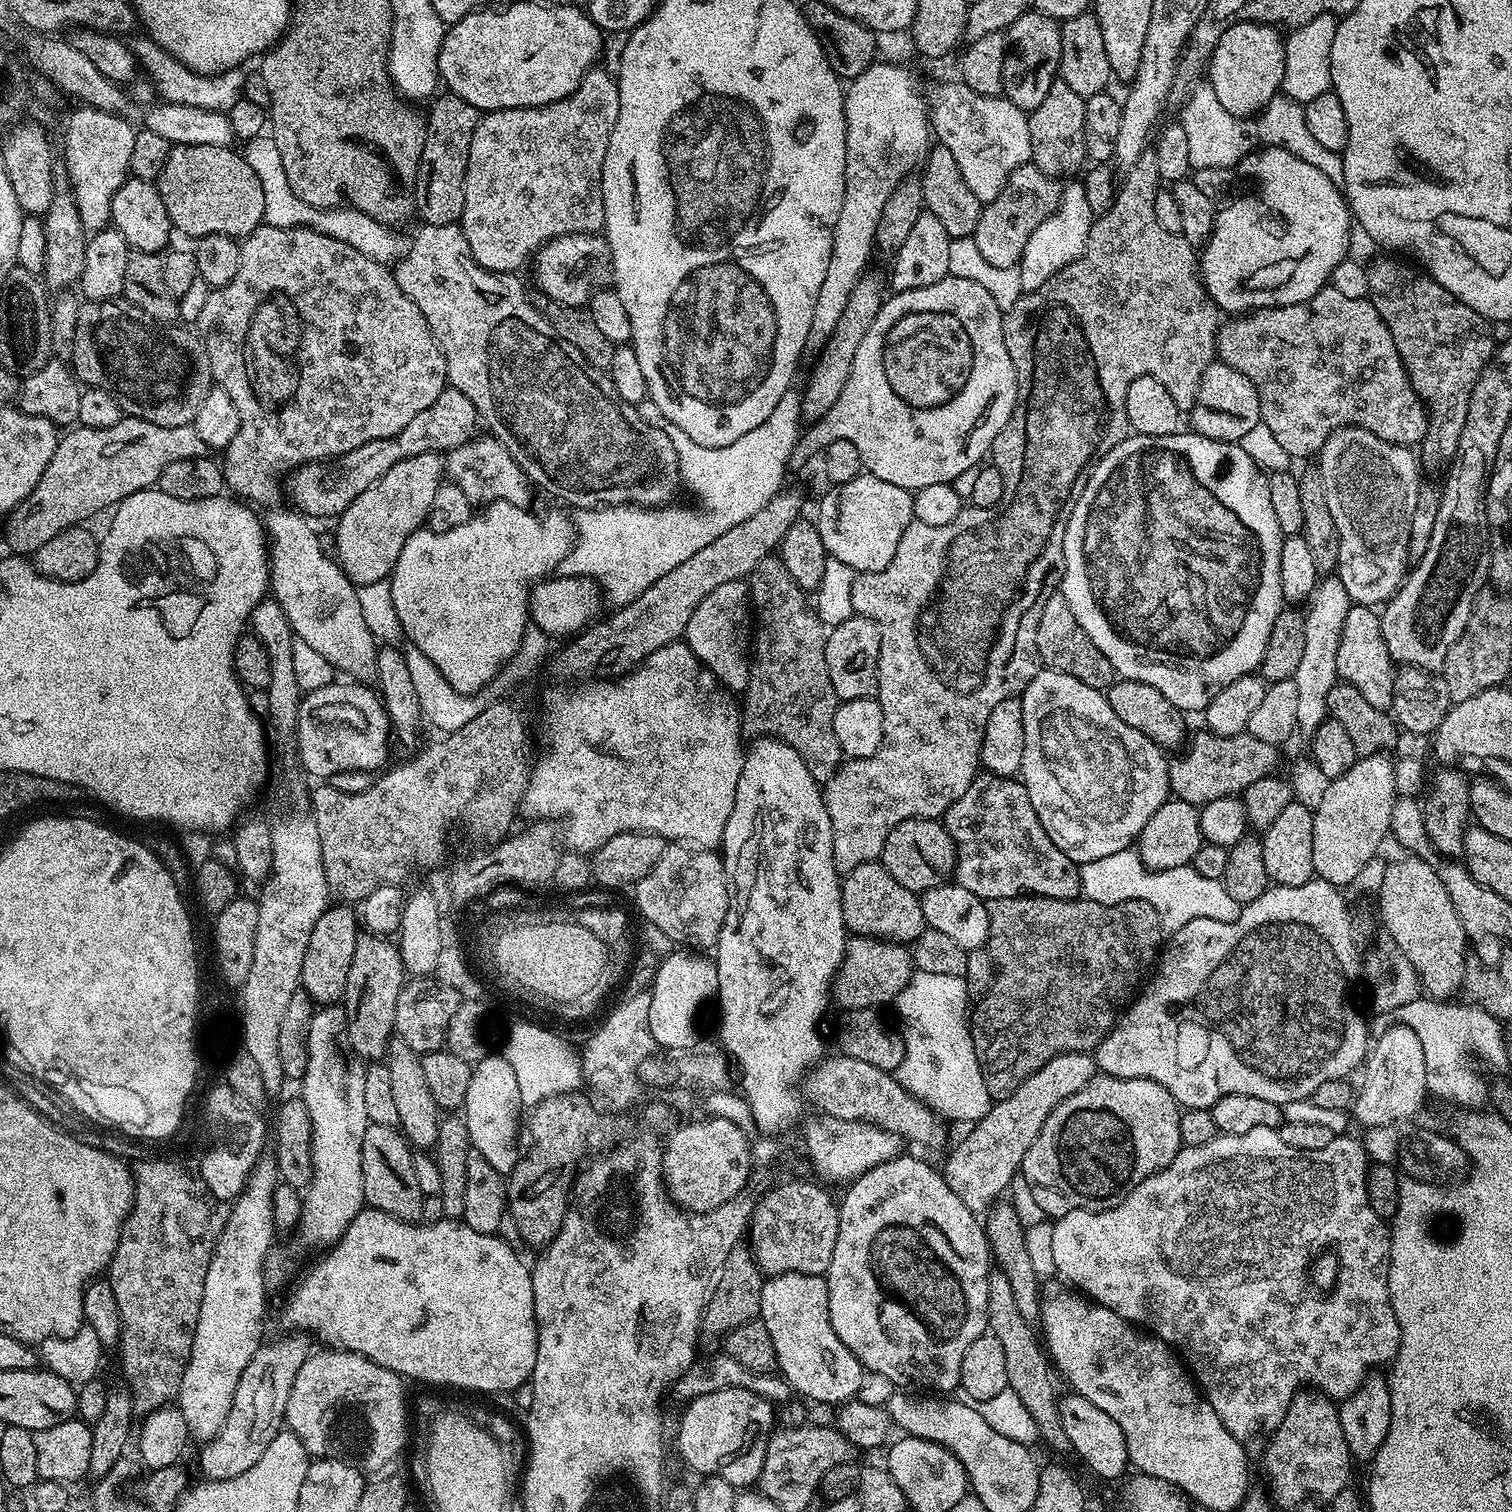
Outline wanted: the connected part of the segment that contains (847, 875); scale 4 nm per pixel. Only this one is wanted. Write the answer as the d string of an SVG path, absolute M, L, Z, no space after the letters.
M871 860L843 873L840 905L844 927L853 936L875 936L905 946L911 945L926 929L920 896L894 879L886 866Z

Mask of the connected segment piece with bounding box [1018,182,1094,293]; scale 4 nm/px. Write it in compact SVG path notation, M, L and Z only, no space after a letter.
M1065 183L1054 214L1050 214L1050 218L1046 218L1042 226L1034 230L1034 234L1030 234L1030 242L1026 242L1026 250L1022 250L1022 258L1018 265L1022 293L1038 290L1042 282L1054 278L1058 270L1062 270L1067 264L1078 259L1086 246L1086 238L1090 234L1093 219L1094 213L1090 210L1090 202L1086 202L1083 183Z

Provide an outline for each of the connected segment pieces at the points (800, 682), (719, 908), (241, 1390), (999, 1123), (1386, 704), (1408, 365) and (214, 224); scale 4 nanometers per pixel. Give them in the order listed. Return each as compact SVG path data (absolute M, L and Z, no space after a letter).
M773 554L762 558L750 577L750 604L754 609L754 655L751 657L748 688L742 693L742 728L752 738L781 740L806 762L806 770L818 782L827 782L845 759L834 734L838 699L826 664L826 625L819 619L804 589L790 578L790 570Z
M688 846L665 847L662 858L658 858L654 870L650 870L646 878L642 878L634 885L635 892L636 904L640 907L641 914L645 916L643 919L658 926L658 930L662 930L662 934L666 934L677 945L691 946L696 950L711 949L715 945L722 930L722 922L726 918L730 895L723 859L715 851L693 850Z
M292 1334L289 1340L280 1340L277 1344L261 1343L260 1349L250 1358L246 1370L242 1370L242 1378L238 1378L238 1386L234 1390L234 1398L230 1406L230 1414L226 1414L226 1422L222 1430L203 1445L200 1452L200 1468L209 1481L238 1478L238 1474L246 1474L258 1458L274 1442L274 1438L285 1427L286 1402L290 1402L290 1386L294 1386L294 1378L298 1378L298 1370L302 1370L302 1362L310 1355L307 1339Z
M1067 1052L1051 1059L1046 1066L1042 1066L1014 1094L993 1103L990 1111L978 1120L968 1135L954 1146L956 1148L949 1154L944 1168L941 1167L940 1170L946 1184L958 1194L958 1198L962 1199L968 1209L977 1214L983 1213L996 1202L994 1200L1002 1192L1004 1194L1007 1191L1013 1177L1020 1169L1022 1158L1041 1132L1049 1114L1062 1100L1088 1084L1095 1074L1095 1059L1089 1053Z
M1353 603L1346 614L1346 622L1342 622L1342 638L1338 638L1338 658L1336 659L1336 675L1343 683L1354 686L1370 706L1391 709L1392 691L1394 690L1394 661L1386 650L1386 638L1382 638L1382 626L1375 607L1367 604Z
M1376 260L1373 264L1367 265L1368 270L1368 295L1367 299L1371 300L1374 310L1378 310L1378 314L1382 318L1382 322L1386 322L1386 330L1390 330L1390 338L1394 338L1394 346L1398 346L1398 354L1404 363L1404 369L1408 372L1410 382L1414 386L1414 390L1420 395L1420 399L1424 401L1425 408L1431 423L1434 425L1429 427L1422 441L1422 449L1424 448L1424 456L1428 460L1437 460L1441 466L1447 465L1452 457L1456 455L1458 450L1458 438L1462 438L1462 426L1466 426L1466 410L1470 410L1470 394L1474 390L1474 386L1478 382L1478 378L1482 374L1485 366L1492 363L1492 357L1498 347L1497 341L1492 341L1493 325L1482 314L1478 314L1474 310L1470 310L1470 306L1466 306L1458 298L1454 298L1454 294L1450 294L1450 290L1443 288L1437 280L1432 279L1427 274L1419 274L1412 268L1407 268L1404 264L1399 264L1396 260Z
M189 144L172 147L155 185L162 194L162 202L166 202L166 214L177 233L185 232L191 238L210 234L247 238L265 223L262 184L245 157L234 149Z

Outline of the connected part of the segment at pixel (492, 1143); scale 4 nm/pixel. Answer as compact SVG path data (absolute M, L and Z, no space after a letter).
M489 1054L478 1061L472 1069L470 1090L466 1090L462 1119L472 1143L473 1152L482 1154L498 1174L505 1178L516 1168L522 1155L522 1144L516 1141L516 1135L522 1132L522 1116L520 1120L520 1095L518 1094L518 1078L514 1078L514 1070L503 1055Z

